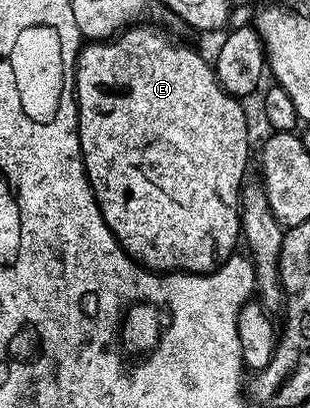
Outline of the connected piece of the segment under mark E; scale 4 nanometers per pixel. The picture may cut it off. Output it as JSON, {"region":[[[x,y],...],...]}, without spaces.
{"region":[[[132,26],[109,41],[98,40],[88,42],[81,47],[80,56],[76,60],[76,114],[80,125],[80,155],[82,157],[82,166],[88,172],[88,181],[92,184],[92,189],[96,195],[98,206],[102,210],[102,218],[106,222],[106,226],[110,226],[110,230],[116,235],[116,241],[119,242],[120,249],[130,259],[135,260],[137,264],[141,264],[144,268],[150,268],[153,272],[212,272],[214,269],[220,268],[237,251],[236,240],[238,244],[242,236],[240,193],[246,184],[244,171],[248,168],[248,116],[244,113],[244,108],[240,104],[243,103],[237,97],[229,94],[220,85],[216,77],[215,67],[209,61],[207,64],[192,48],[176,48],[172,52],[171,42],[162,33],[156,32],[153,36],[148,36],[148,32],[144,29],[144,26]]]}

